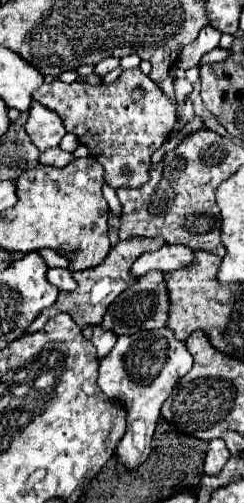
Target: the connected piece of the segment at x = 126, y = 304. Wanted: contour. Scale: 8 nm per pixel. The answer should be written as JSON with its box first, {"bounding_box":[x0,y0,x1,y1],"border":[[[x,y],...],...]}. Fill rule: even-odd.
{"bounding_box":[101,271,167,335],"border":[[[151,271],[143,277],[139,277],[129,289],[125,289],[107,309],[101,327],[105,331],[113,331],[115,335],[133,335],[143,329],[159,329],[167,323],[167,287],[163,281],[163,273]]]}

